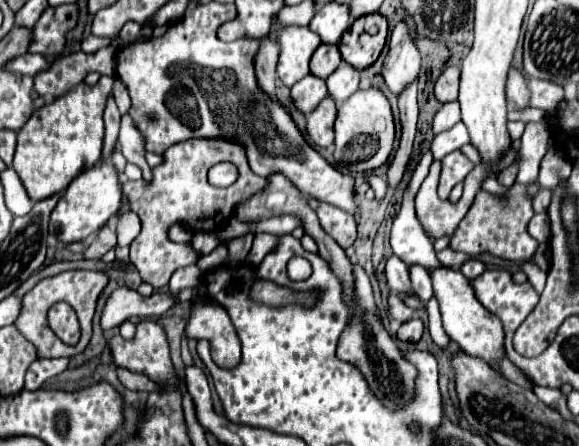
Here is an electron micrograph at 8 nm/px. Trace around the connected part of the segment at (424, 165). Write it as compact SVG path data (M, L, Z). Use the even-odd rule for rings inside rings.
M432 151L424 153L414 175L412 181L404 193L404 203L402 209L398 213L398 217L394 219L392 225L392 233L390 233L390 245L396 257L400 257L404 263L408 265L422 265L422 267L436 267L436 255L434 255L434 247L428 241L428 237L424 235L424 229L420 225L420 221L416 219L414 213L414 195L424 179L424 175L428 175L428 167L432 165Z

